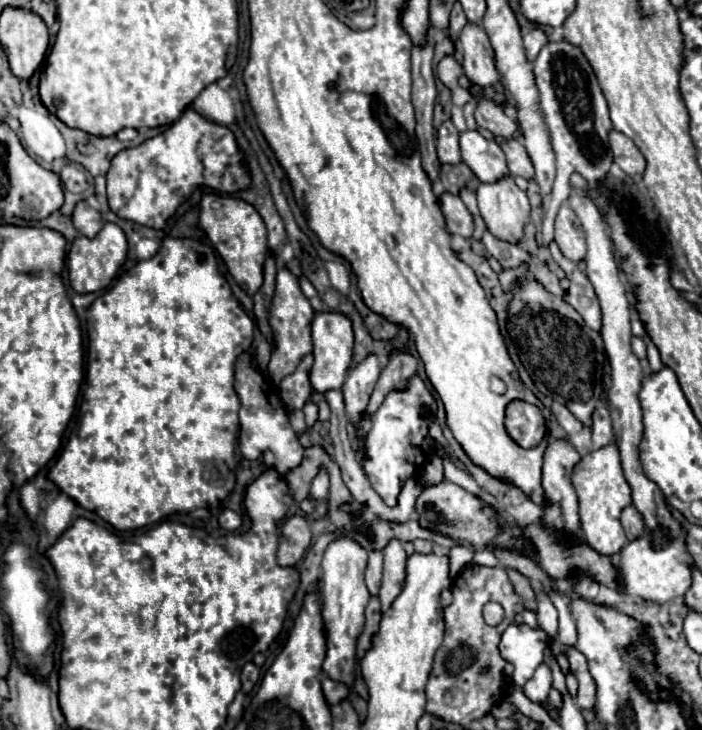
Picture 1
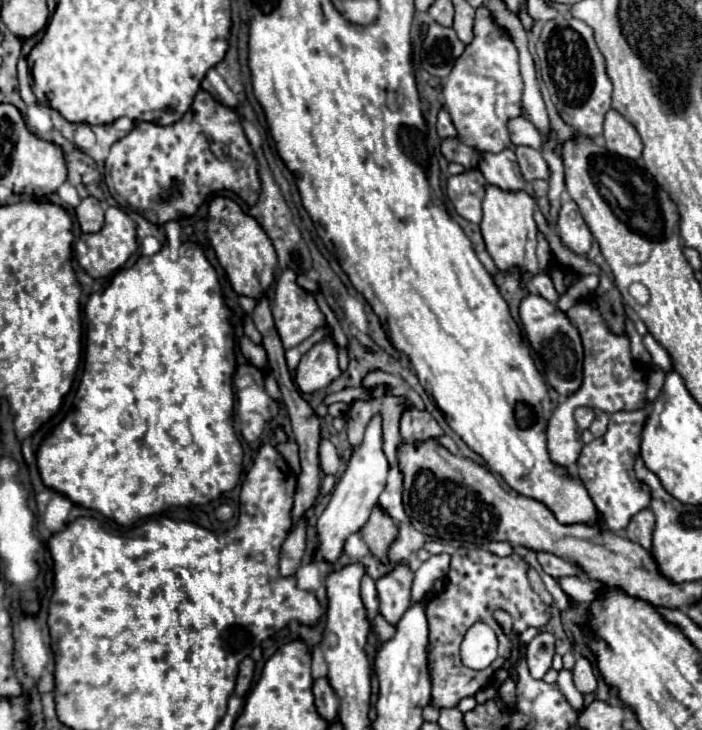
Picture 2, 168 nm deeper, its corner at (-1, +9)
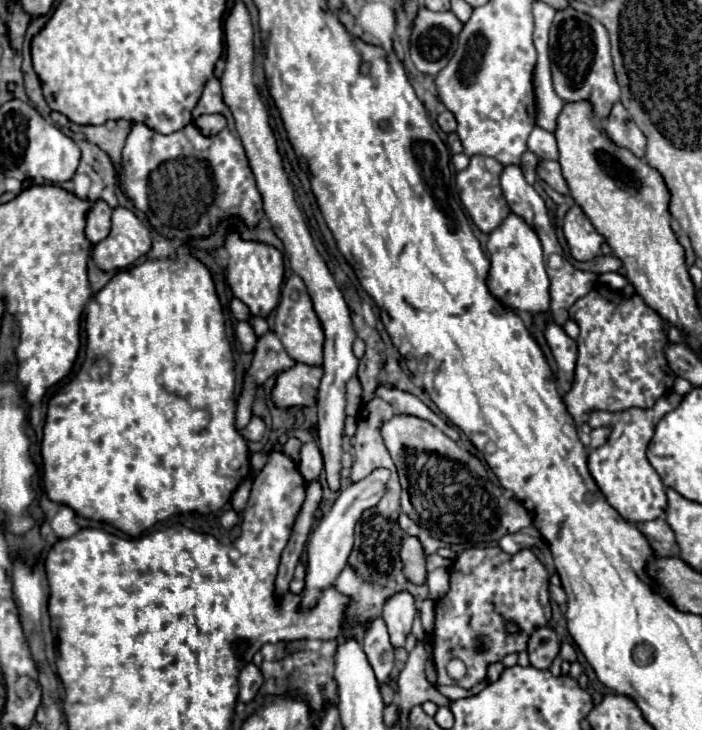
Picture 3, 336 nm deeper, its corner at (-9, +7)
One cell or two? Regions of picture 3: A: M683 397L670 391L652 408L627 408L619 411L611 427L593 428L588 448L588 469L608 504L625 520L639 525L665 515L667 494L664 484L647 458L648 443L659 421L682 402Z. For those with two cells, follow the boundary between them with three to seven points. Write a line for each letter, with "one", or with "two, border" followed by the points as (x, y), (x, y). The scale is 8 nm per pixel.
A: two, border (611, 427), (607, 440), (598, 447), (589, 450)

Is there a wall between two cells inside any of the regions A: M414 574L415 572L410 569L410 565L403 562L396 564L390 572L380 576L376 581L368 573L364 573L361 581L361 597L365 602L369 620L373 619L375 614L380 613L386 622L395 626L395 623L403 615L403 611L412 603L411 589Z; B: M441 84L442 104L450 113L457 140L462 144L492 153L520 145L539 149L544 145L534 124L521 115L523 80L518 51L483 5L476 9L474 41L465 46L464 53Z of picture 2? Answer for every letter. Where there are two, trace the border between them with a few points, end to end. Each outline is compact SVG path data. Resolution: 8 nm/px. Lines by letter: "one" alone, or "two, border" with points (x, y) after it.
A: two, border (375, 581), (377, 597), (379, 612)
B: two, border (520, 115), (510, 117), (505, 126), (512, 146)

